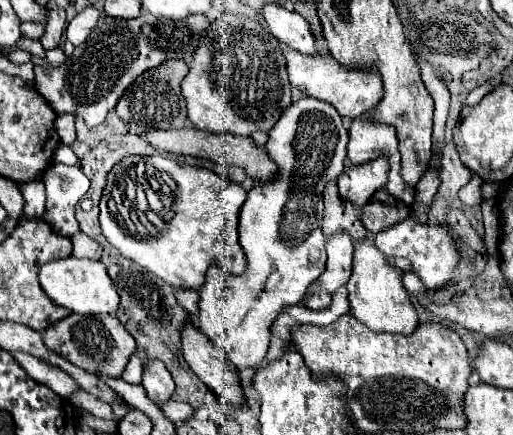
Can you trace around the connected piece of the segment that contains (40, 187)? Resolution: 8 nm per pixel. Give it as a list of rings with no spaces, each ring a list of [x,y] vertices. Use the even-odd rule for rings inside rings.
[[[33,181],[22,186],[24,209],[20,220],[26,218],[41,218],[45,211],[45,187],[43,181]]]

